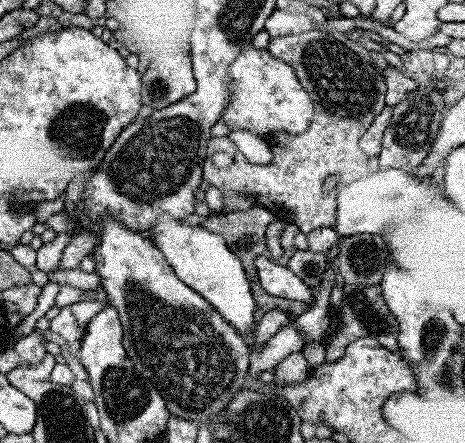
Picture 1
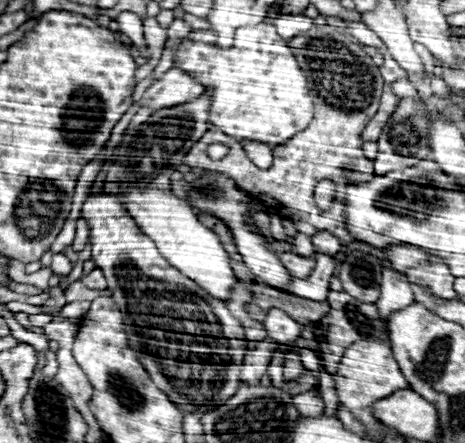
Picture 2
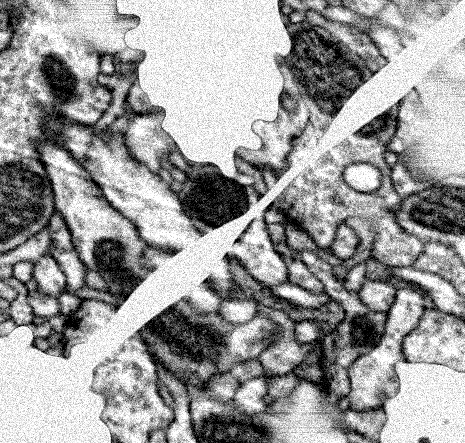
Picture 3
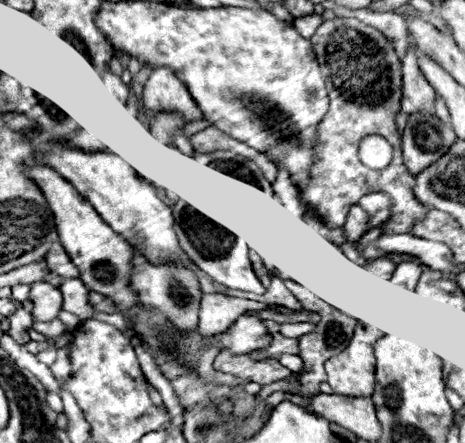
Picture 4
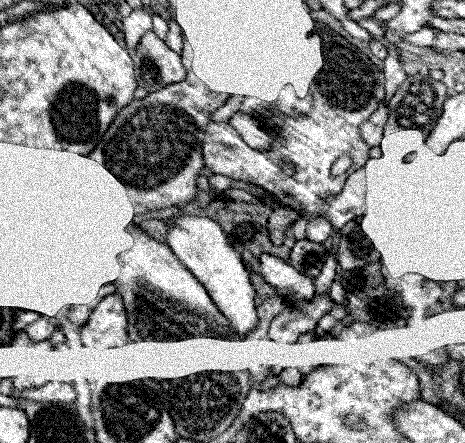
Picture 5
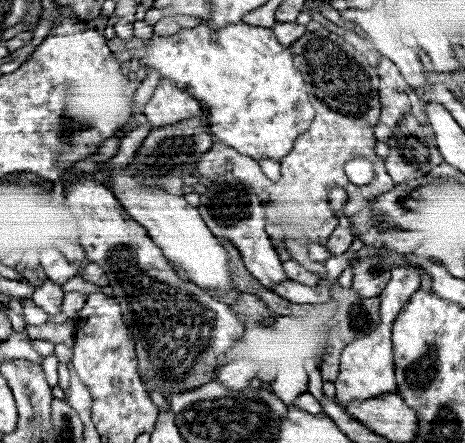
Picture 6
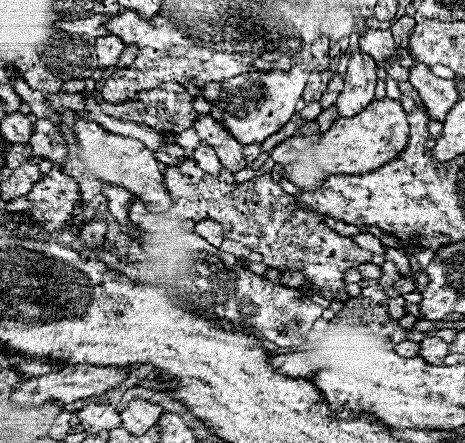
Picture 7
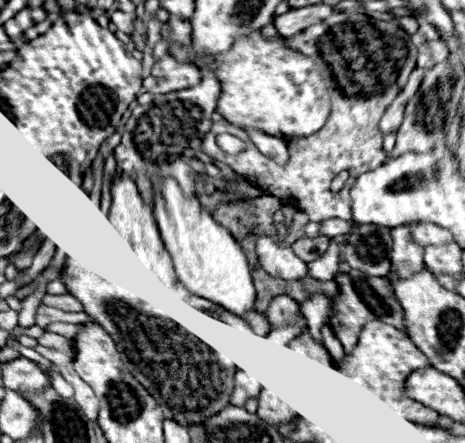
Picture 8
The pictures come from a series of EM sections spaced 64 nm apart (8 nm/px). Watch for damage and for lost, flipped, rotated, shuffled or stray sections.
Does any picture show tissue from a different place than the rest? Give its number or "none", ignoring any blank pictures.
7

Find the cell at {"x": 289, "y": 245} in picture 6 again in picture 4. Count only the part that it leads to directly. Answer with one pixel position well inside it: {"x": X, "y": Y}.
{"x": 333, "y": 334}

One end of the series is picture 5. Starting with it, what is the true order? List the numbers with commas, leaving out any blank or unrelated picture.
5, 1, 8, 2, 6, 3, 4

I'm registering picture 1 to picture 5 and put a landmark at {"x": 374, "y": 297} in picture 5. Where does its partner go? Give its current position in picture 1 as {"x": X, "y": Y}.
{"x": 376, "y": 312}

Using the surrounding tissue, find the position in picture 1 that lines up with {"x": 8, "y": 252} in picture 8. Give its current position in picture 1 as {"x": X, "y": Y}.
{"x": 33, "y": 233}

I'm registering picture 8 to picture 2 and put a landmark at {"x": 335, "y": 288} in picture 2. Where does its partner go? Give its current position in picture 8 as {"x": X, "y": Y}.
{"x": 342, "y": 266}

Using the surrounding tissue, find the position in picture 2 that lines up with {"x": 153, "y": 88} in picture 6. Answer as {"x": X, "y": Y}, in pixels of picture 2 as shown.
{"x": 158, "y": 80}

